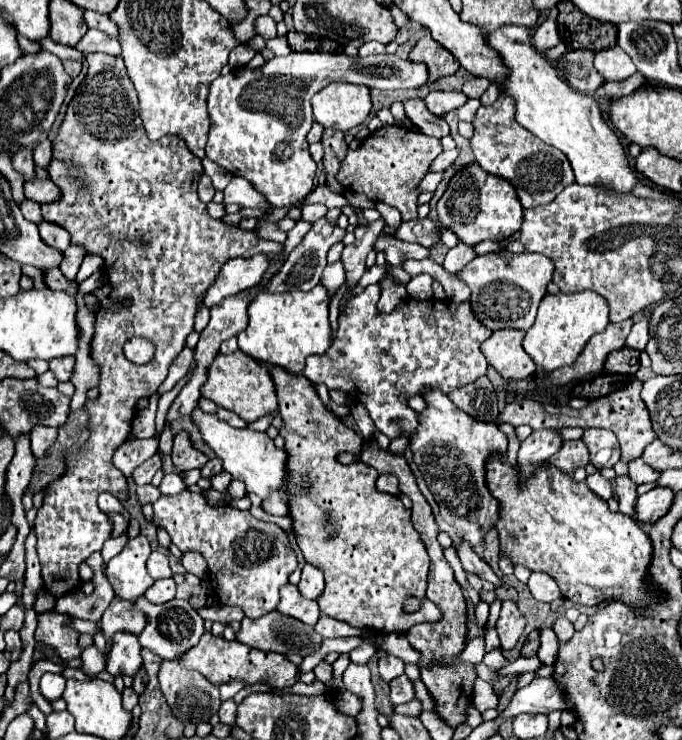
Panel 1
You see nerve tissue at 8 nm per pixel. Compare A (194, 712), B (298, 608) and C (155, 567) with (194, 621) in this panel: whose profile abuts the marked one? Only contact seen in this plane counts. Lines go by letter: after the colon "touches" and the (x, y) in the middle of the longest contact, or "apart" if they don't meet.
A: touches (169, 660)
B: apart
C: apart

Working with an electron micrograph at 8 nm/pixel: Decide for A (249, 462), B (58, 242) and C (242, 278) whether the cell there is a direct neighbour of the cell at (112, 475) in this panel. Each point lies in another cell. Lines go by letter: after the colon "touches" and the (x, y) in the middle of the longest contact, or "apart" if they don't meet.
A: apart
B: touches (60, 227)
C: touches (237, 257)

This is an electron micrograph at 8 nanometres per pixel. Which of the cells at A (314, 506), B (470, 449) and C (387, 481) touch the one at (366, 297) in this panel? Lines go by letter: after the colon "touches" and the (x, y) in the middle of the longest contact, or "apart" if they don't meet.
A: touches (307, 378)
B: touches (433, 387)
C: apart

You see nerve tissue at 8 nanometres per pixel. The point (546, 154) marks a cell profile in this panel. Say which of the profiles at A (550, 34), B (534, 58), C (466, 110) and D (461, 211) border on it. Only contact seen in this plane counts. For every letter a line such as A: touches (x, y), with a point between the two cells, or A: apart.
A: apart
B: touches (537, 137)
C: touches (475, 113)
D: touches (504, 179)

